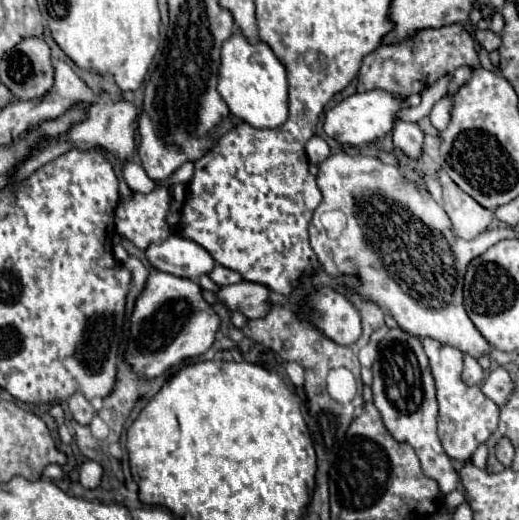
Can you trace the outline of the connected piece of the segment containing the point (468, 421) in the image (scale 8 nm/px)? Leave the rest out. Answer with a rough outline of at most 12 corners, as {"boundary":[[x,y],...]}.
{"boundary":[[423,339],[437,385],[439,439],[469,461],[499,407],[461,381],[465,353]]}

